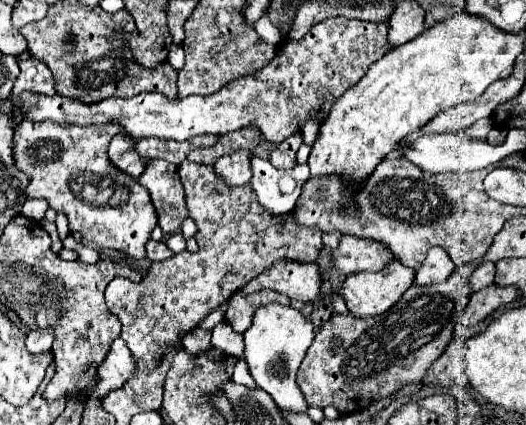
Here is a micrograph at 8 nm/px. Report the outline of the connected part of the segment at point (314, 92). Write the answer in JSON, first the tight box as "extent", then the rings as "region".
{"extent":[22,17,388,143],"region":[[[332,17],[326,21],[316,23],[300,41],[288,41],[282,45],[282,51],[278,49],[276,57],[264,65],[258,73],[240,77],[236,81],[230,81],[230,85],[222,87],[214,95],[190,95],[184,99],[166,99],[160,93],[142,93],[132,99],[104,99],[100,103],[84,105],[76,99],[68,97],[44,97],[44,95],[34,95],[34,93],[24,93],[22,97],[22,109],[24,109],[24,119],[30,121],[44,121],[44,119],[54,119],[58,123],[74,123],[74,125],[106,125],[110,121],[116,121],[122,125],[122,131],[128,133],[134,139],[144,139],[144,137],[162,137],[162,139],[176,139],[176,141],[186,141],[194,135],[222,135],[236,131],[246,125],[258,125],[260,133],[272,141],[272,143],[282,143],[286,137],[292,133],[302,131],[304,123],[308,119],[314,121],[326,121],[330,107],[334,105],[336,97],[340,97],[348,87],[358,83],[362,75],[368,71],[368,67],[378,61],[382,55],[388,53],[388,23],[368,23],[368,21],[358,21],[358,19],[346,19],[346,17]]]}

